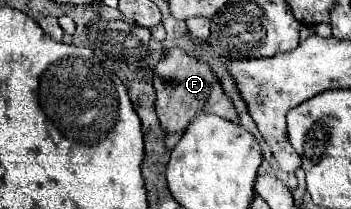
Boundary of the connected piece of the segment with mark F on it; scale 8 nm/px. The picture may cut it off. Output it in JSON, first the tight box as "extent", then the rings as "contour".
{"extent":[154,48,238,134],"contour":[[[184,48],[164,50],[158,66],[154,68],[154,88],[158,94],[156,112],[166,134],[184,132],[188,124],[200,114],[218,114],[226,120],[238,120],[238,110],[234,108],[230,96],[222,90],[222,84],[212,68]]]}

